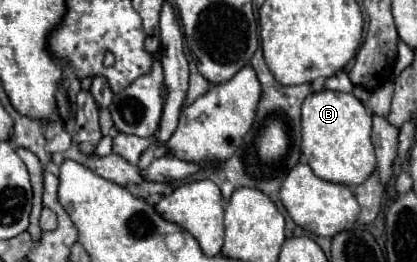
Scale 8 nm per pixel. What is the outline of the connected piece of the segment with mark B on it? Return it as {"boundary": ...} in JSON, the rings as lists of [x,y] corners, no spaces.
{"boundary":[[[311,93],[303,103],[301,153],[317,177],[347,187],[361,185],[375,171],[375,151],[371,145],[371,115],[353,93]]]}

